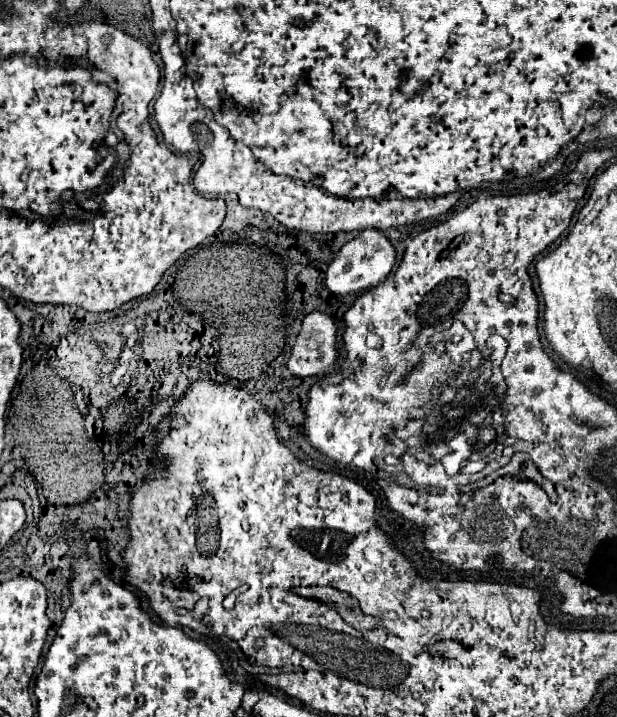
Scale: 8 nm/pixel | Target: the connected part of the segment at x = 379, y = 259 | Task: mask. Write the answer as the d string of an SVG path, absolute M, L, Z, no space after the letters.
M362 230L356 238L346 242L336 254L336 258L330 262L326 270L326 288L332 294L340 296L370 290L388 278L394 262L396 262L396 252L394 246L386 240L386 236L378 230Z

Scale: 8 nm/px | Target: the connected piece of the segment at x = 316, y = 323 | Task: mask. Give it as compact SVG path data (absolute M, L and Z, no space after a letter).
M310 312L302 320L302 330L292 348L288 360L288 370L294 376L306 378L328 370L338 356L336 326L334 320L328 320L326 314Z

